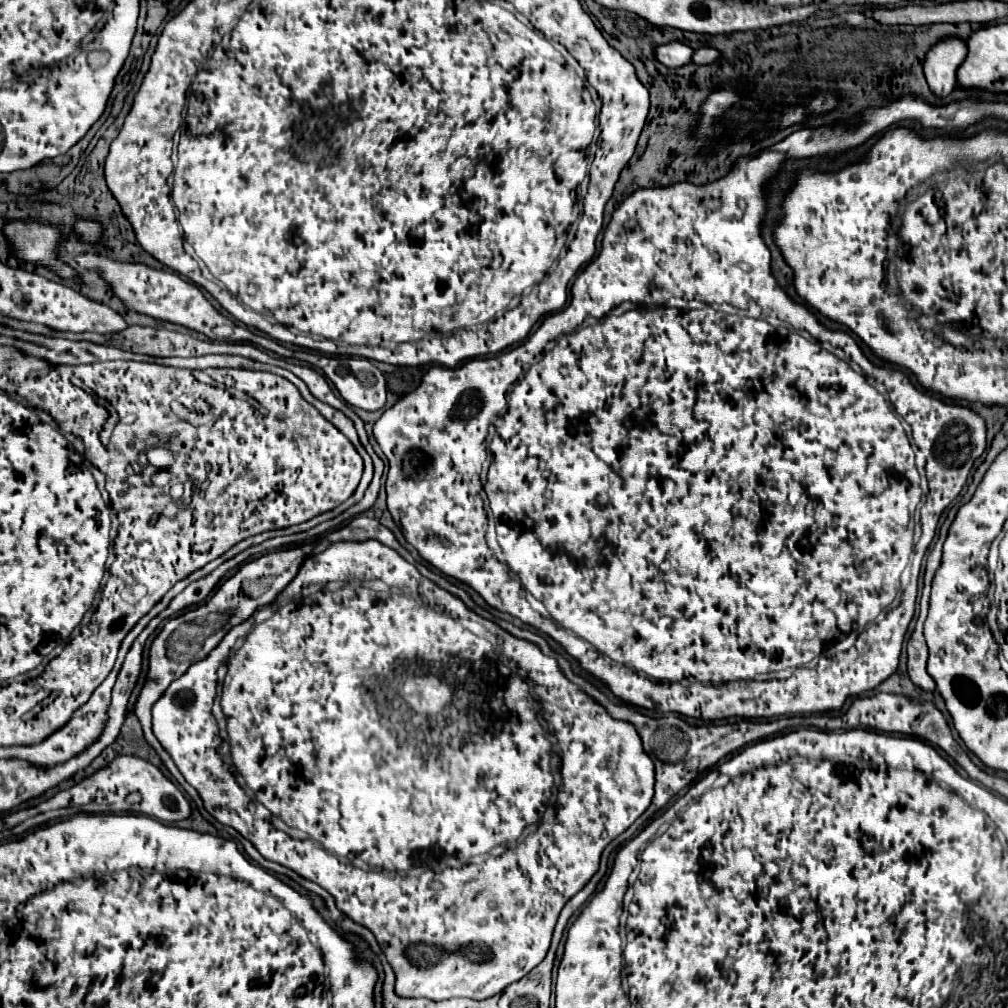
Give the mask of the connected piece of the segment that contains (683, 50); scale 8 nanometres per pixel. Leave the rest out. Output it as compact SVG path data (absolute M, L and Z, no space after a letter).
M671 42L671 44L655 48L655 58L669 68L679 68L679 66L685 66L685 64L693 62L691 60L693 58L693 48L681 44L681 42Z

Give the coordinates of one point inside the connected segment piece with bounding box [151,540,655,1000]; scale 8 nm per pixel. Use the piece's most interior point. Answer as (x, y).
(315, 700)

